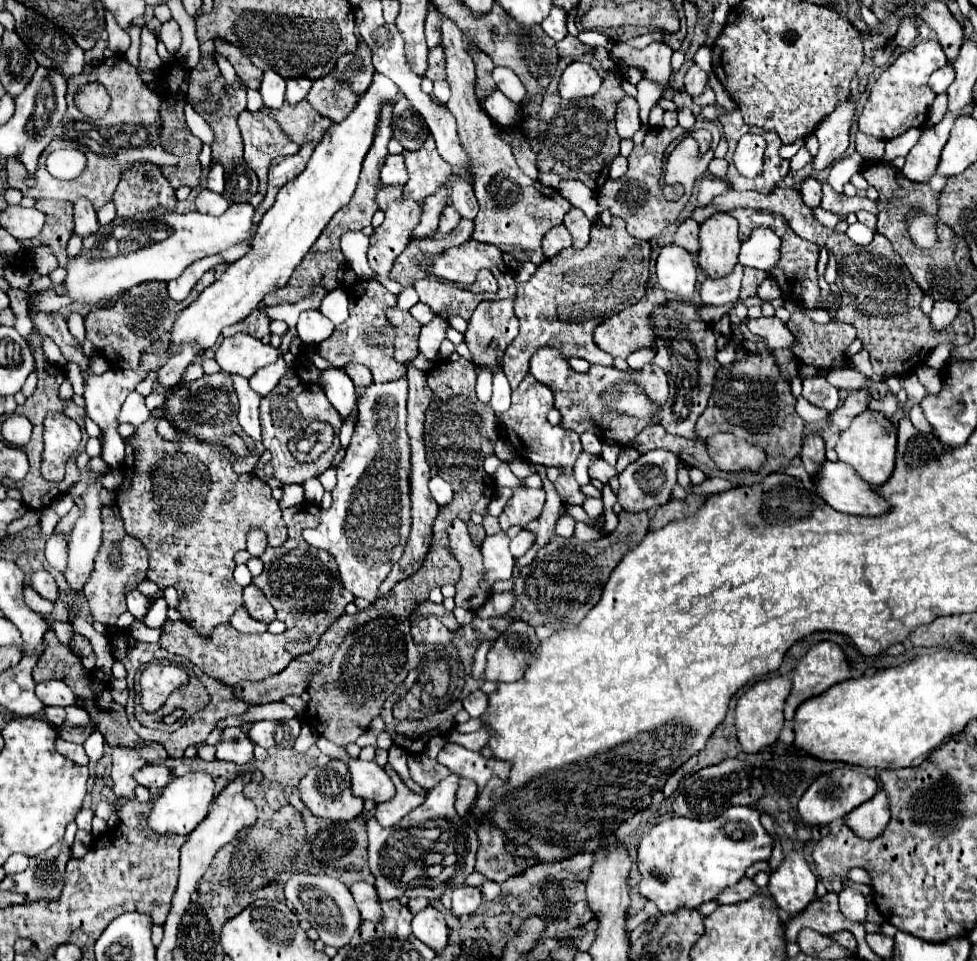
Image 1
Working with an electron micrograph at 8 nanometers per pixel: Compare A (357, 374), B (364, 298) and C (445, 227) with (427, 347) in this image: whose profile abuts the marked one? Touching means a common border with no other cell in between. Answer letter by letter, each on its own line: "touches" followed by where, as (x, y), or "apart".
A: apart
B: apart
C: apart

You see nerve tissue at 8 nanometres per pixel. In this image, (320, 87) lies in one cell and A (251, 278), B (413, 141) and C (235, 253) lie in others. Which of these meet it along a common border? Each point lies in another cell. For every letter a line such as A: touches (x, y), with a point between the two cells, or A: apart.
A: touches (348, 114)
B: apart
C: apart

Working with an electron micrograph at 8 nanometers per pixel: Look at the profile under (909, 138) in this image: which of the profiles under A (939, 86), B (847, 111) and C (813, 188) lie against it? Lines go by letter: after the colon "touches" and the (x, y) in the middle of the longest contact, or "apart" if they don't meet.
A: apart
B: apart
C: apart

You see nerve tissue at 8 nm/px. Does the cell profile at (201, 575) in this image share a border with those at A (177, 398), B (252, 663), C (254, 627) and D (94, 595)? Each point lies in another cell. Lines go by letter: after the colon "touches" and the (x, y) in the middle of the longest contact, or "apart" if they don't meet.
A: touches (198, 438)
B: touches (211, 633)
C: touches (234, 612)
D: touches (134, 537)

